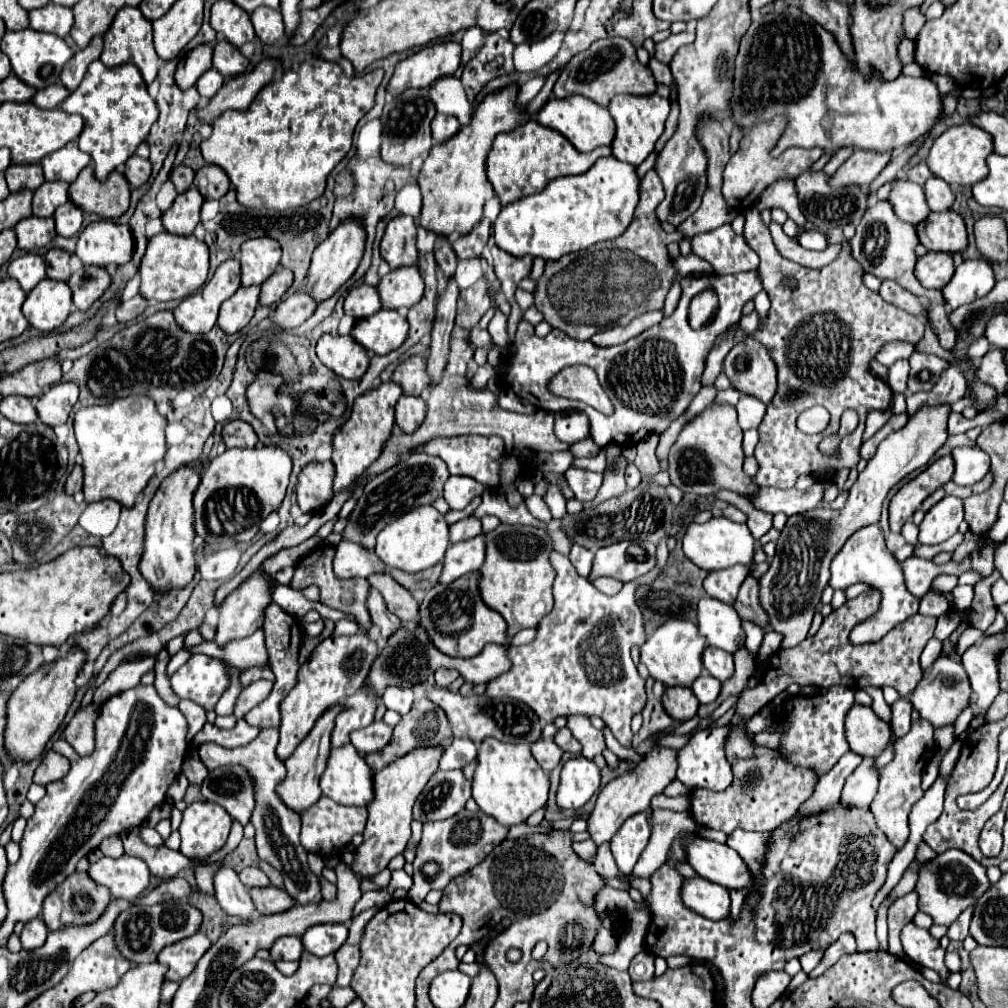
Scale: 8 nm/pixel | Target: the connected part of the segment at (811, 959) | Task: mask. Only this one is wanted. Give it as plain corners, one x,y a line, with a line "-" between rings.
816,949
816,951
804,953
804,957
800,959
800,963
802,963
802,971
810,973
810,971
822,961
822,957
824,957
824,949

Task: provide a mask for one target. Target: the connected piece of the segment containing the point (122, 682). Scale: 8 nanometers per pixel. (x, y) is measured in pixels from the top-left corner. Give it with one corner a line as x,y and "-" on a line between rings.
156,655
150,659
146,659
146,661
140,661
140,663
132,663
132,665
118,665
110,675
108,675
108,679
104,681
104,685
98,685
96,687
96,691
94,691
94,701
96,701
96,705
102,705
106,699
110,699
110,697
114,697
114,695
118,695
118,693
122,693
122,691
126,691
126,689
132,689
132,687
136,687
138,683
140,683
140,677
144,675
144,673
148,673
148,671
152,671
154,669
154,665
156,665

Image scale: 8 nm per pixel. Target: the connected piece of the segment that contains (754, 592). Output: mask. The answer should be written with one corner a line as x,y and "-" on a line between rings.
748,575
740,587
738,599
734,603
734,609
738,611
738,615
746,621
752,621
754,625
758,625
764,631
770,631
770,619
768,613
762,609
760,605
760,583
754,575

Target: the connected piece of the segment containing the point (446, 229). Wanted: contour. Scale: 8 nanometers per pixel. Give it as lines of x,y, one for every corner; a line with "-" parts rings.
516,83
498,89
496,93
488,93
478,103
478,107
474,107
472,121
468,125
460,127
460,131
448,141
430,149
430,155
426,157
418,175
418,185
424,197
420,215
420,225
424,229
436,231
438,235
446,237
454,231
462,235
468,233
482,219
484,203
494,197
494,189
484,173
484,163
492,139
500,131
514,131
526,121
530,121
528,111
518,105
518,93
520,87

